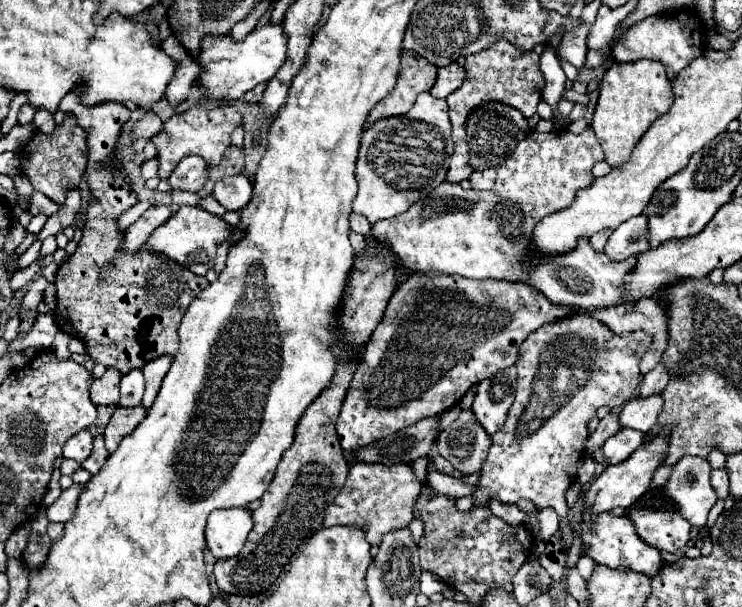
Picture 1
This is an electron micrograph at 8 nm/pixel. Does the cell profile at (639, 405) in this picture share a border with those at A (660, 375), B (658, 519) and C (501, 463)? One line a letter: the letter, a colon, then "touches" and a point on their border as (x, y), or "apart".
A: touches (648, 395)
B: apart
C: touches (628, 401)

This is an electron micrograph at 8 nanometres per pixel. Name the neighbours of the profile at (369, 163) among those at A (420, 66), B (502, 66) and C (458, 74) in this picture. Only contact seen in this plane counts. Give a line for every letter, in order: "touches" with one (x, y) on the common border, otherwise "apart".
A: touches (397, 115)
B: touches (451, 137)
C: touches (436, 97)

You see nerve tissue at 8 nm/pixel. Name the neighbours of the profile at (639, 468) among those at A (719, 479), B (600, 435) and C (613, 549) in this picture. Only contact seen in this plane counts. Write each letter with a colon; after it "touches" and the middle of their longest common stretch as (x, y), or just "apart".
A: apart
B: apart
C: touches (592, 513)

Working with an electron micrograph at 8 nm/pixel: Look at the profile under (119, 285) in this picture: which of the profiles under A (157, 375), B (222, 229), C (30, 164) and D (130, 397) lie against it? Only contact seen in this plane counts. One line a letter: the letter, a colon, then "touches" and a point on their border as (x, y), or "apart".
A: touches (155, 358)
B: touches (174, 260)
C: touches (85, 138)
D: touches (131, 370)

